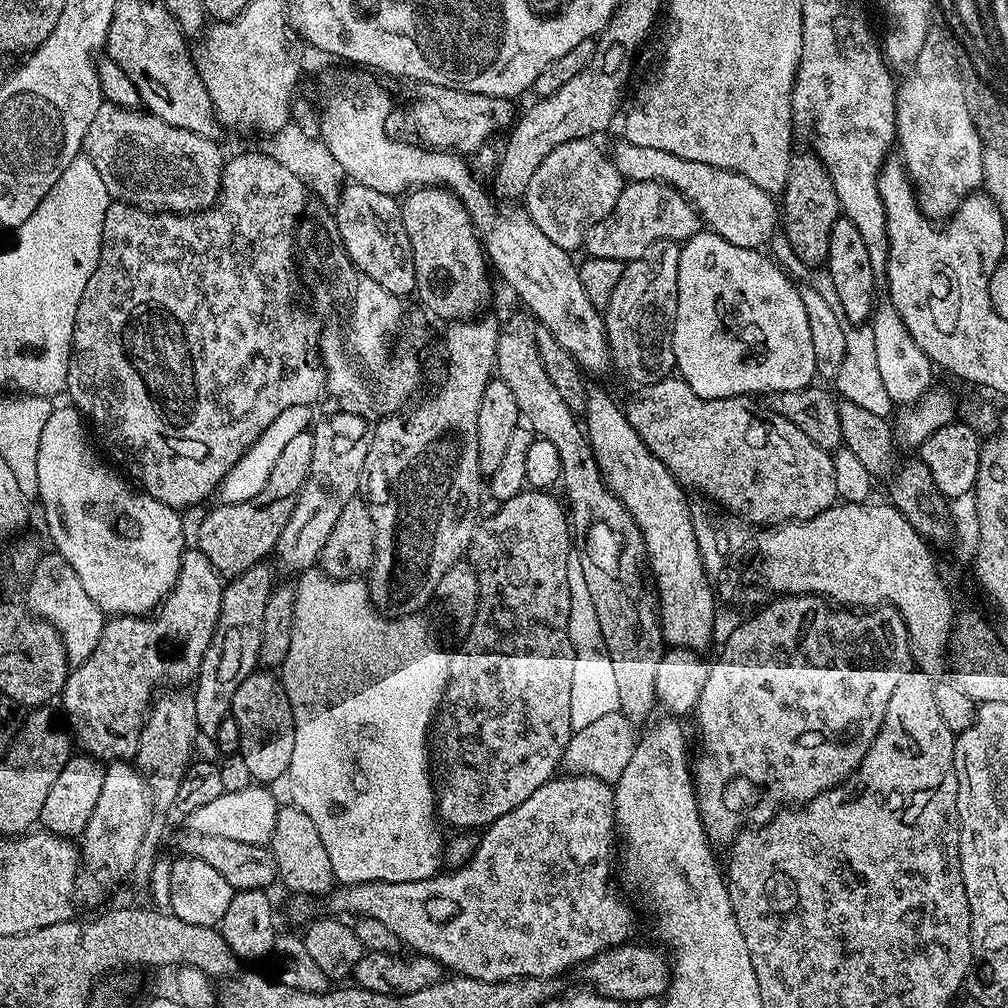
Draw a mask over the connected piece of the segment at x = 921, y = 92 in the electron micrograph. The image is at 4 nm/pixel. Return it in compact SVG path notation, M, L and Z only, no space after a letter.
M926 41L905 76L896 89L899 159L916 189L921 212L933 222L944 222L955 214L965 196L973 195L983 185L986 147L967 108L960 64L942 41Z

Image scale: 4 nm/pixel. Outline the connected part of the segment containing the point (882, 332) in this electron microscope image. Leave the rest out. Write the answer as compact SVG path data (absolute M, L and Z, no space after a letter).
M881 303L870 317L870 327L874 334L875 357L878 358L879 375L882 377L886 393L892 399L893 405L911 406L923 398L925 392L933 387L932 359L910 338L910 330L902 322L902 318L893 310L891 304Z

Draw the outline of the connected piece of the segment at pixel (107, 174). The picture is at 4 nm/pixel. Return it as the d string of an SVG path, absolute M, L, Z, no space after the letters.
M104 102L98 114L94 114L90 130L86 130L82 152L90 158L90 162L94 162L94 166L98 166L98 174L102 174L102 182L106 182L106 190L113 201L155 213L191 214L211 208L220 195L226 155L218 145L216 140L207 140L190 130L170 126L170 122L162 122L162 118L147 111Z

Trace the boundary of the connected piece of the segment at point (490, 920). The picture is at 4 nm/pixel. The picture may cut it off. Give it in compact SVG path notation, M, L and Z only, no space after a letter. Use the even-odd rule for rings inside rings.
M560 774L548 780L522 806L510 810L508 814L502 814L494 823L483 829L484 837L478 840L469 860L455 870L445 871L419 880L418 882L404 882L403 880L390 880L388 882L348 882L343 886L331 889L327 897L328 904L333 908L333 913L353 912L353 917L374 918L374 922L382 922L390 934L400 939L405 949L411 950L418 956L429 956L439 962L441 968L449 973L474 978L478 982L506 982L507 980L550 980L560 978L563 972L571 968L579 969L587 960L592 960L598 954L602 954L607 948L616 948L619 944L629 943L633 939L632 931L636 928L636 916L626 901L620 900L616 888L612 885L612 855L617 855L618 840L616 830L616 803L612 797L613 785L607 780L600 780L596 776L577 776L575 774Z

